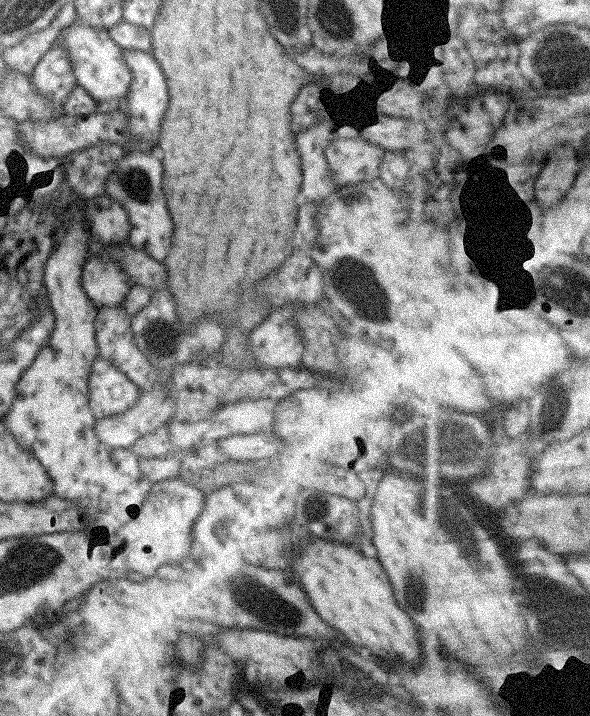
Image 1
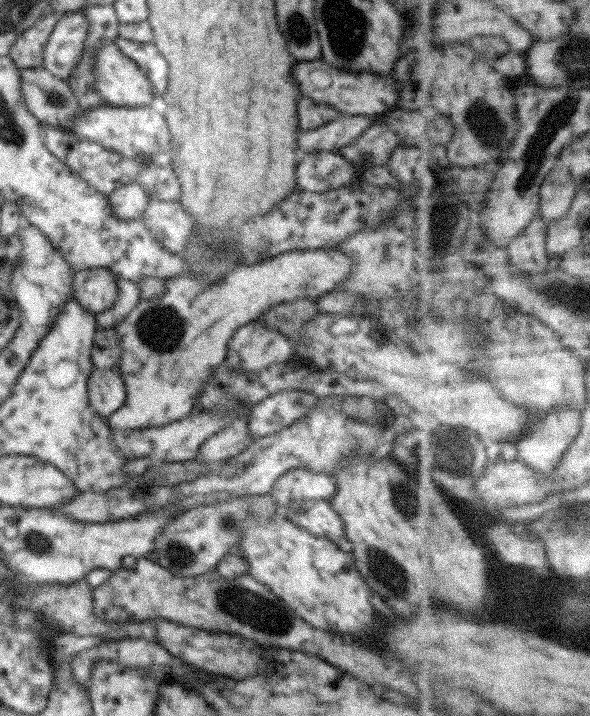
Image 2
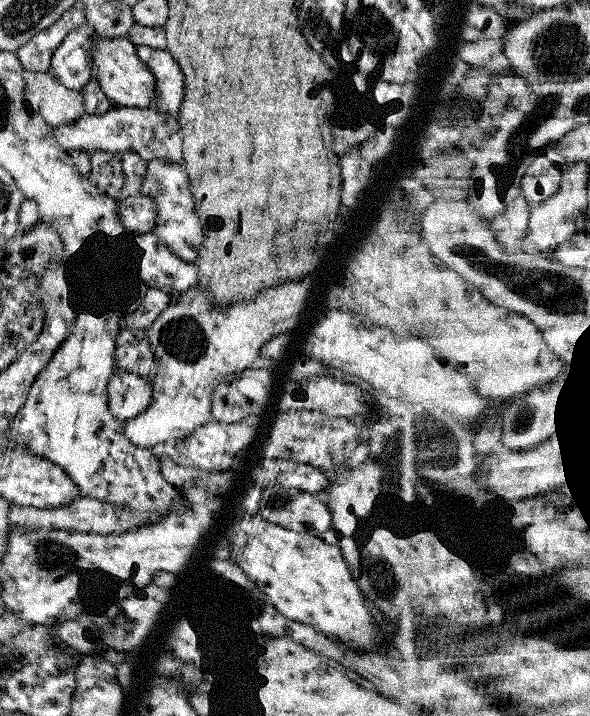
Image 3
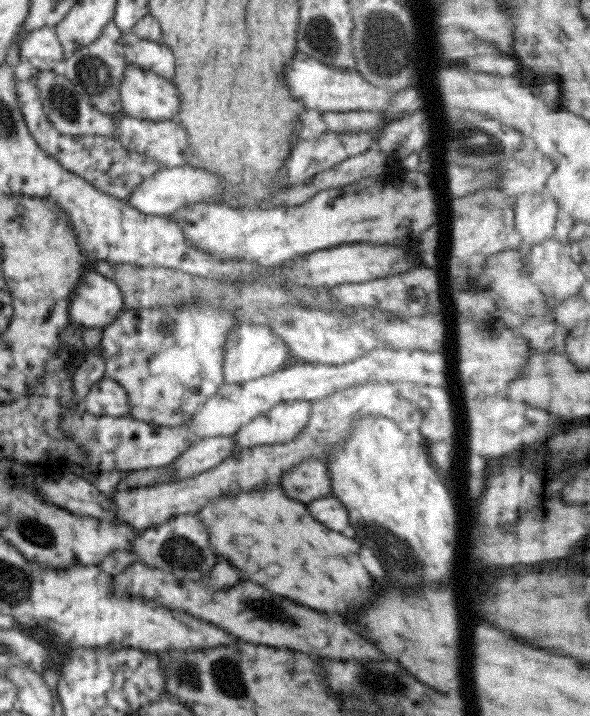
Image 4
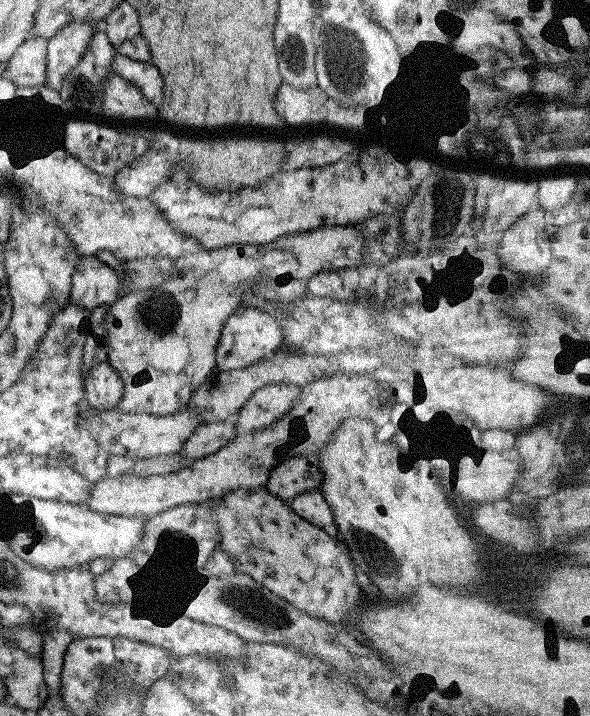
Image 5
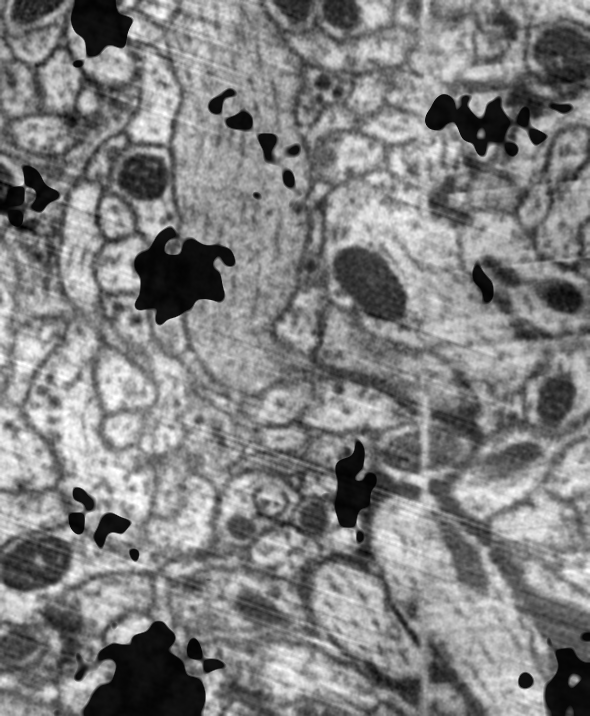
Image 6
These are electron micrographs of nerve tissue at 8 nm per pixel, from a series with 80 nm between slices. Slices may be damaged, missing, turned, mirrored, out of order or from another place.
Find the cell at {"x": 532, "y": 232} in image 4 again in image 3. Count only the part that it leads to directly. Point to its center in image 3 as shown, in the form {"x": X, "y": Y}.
{"x": 545, "y": 177}

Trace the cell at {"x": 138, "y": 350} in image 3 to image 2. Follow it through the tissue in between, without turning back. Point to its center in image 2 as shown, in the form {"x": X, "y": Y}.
{"x": 105, "y": 352}

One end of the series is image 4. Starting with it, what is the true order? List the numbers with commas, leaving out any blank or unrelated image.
4, 5, 2, 3, 1, 6

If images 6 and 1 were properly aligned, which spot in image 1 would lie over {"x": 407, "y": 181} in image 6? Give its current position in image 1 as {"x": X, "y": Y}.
{"x": 400, "y": 187}

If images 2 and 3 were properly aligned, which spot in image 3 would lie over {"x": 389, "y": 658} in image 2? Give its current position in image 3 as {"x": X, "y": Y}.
{"x": 368, "y": 648}

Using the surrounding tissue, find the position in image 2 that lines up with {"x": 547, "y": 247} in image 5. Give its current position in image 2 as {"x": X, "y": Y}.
{"x": 545, "y": 268}

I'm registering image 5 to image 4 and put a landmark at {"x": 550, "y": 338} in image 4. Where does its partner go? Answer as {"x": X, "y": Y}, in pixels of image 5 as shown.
{"x": 568, "y": 317}

